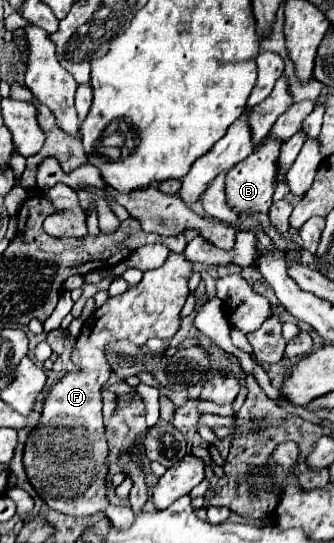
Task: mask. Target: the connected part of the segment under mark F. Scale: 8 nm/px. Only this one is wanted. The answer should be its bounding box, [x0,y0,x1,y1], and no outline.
[23,253,191,517]

